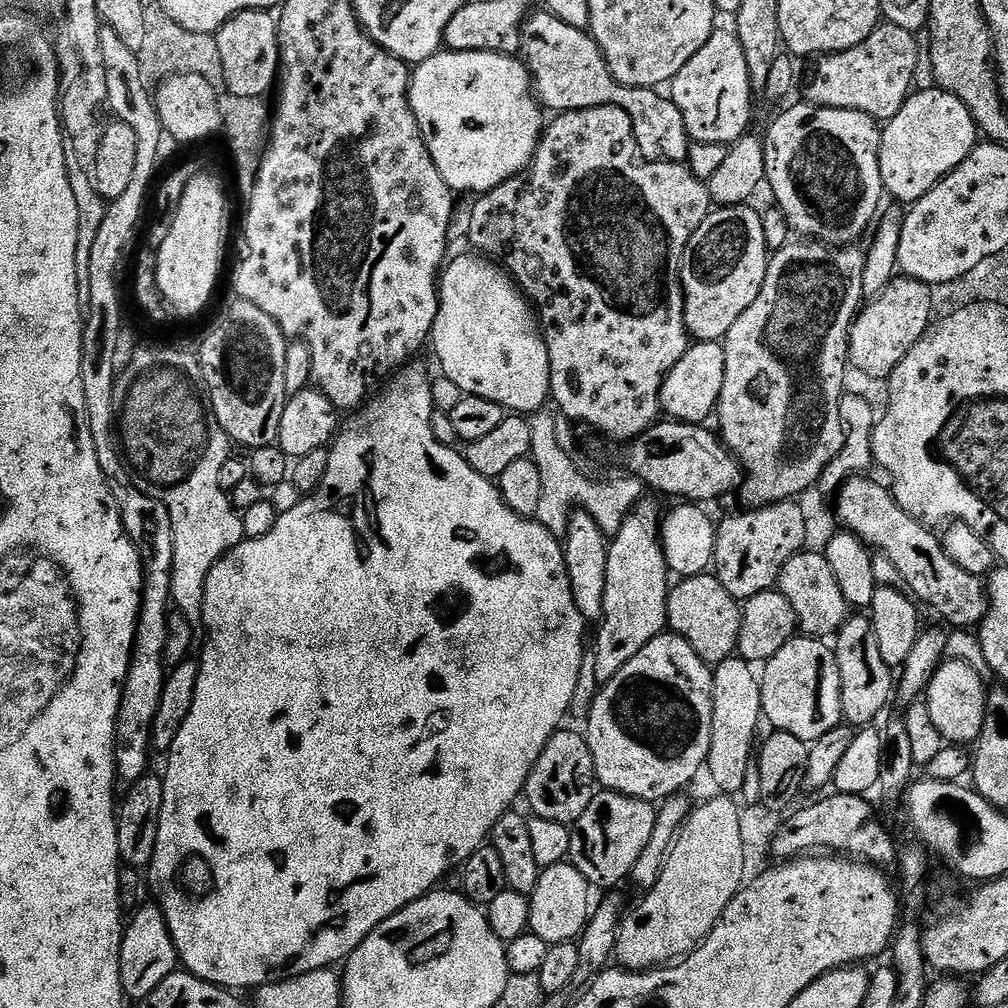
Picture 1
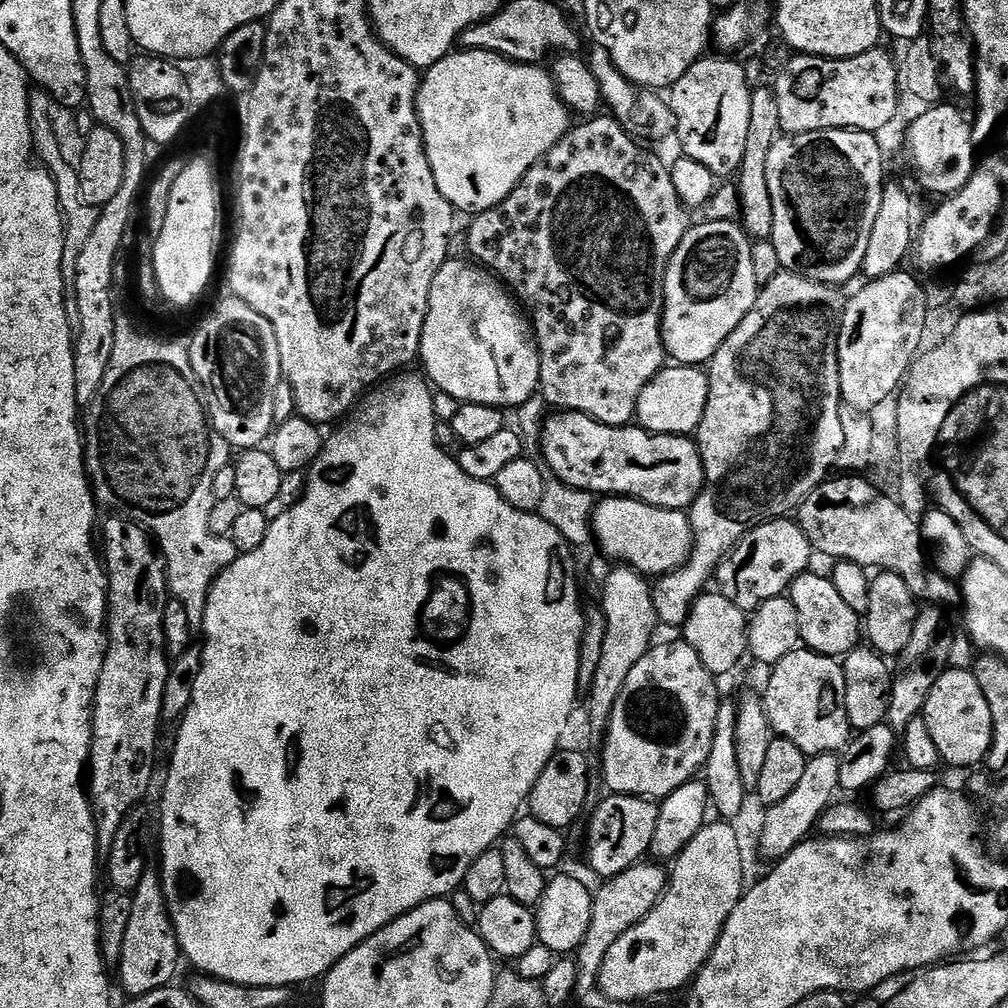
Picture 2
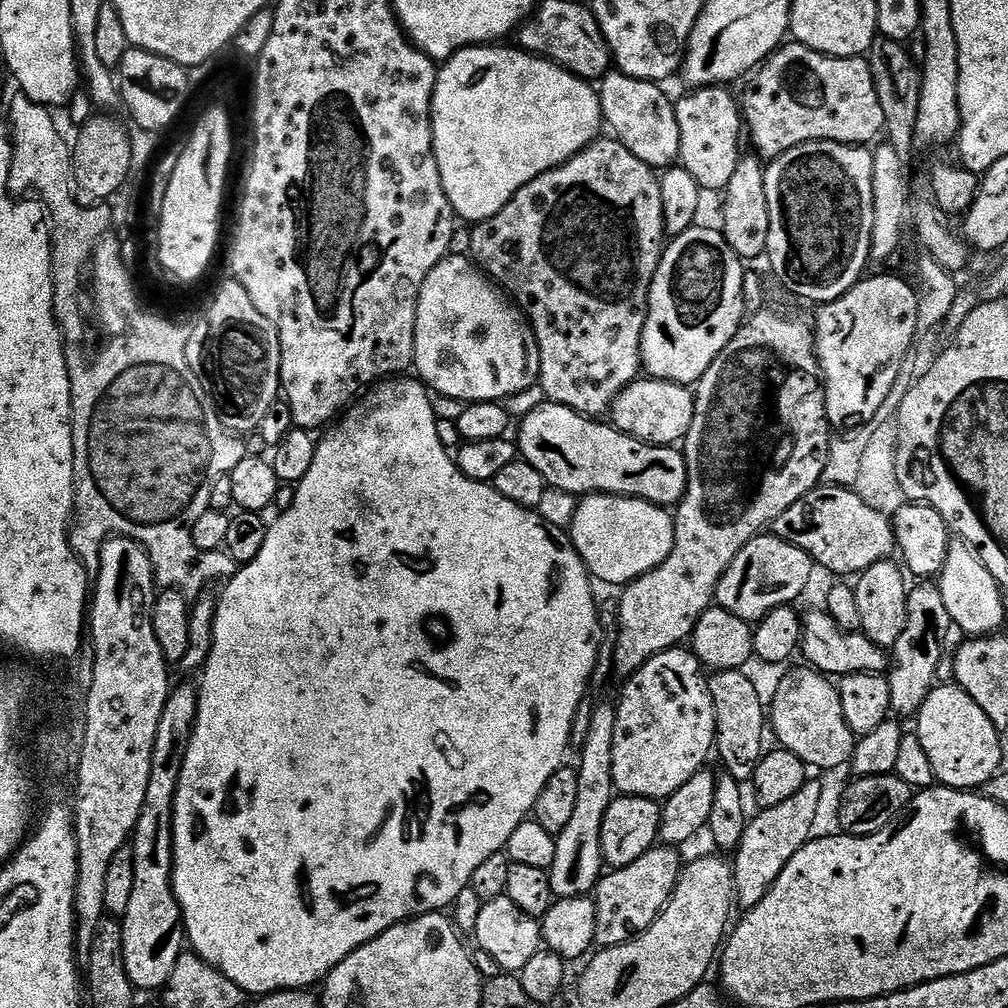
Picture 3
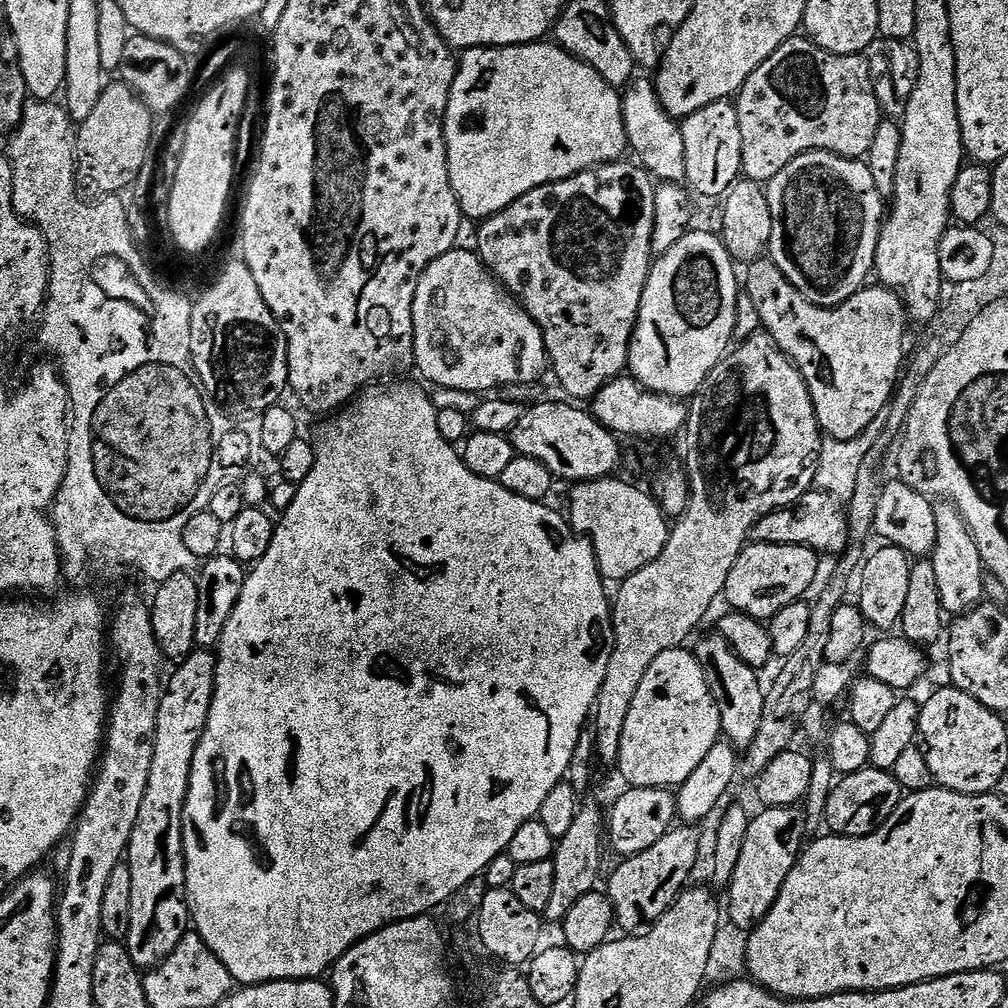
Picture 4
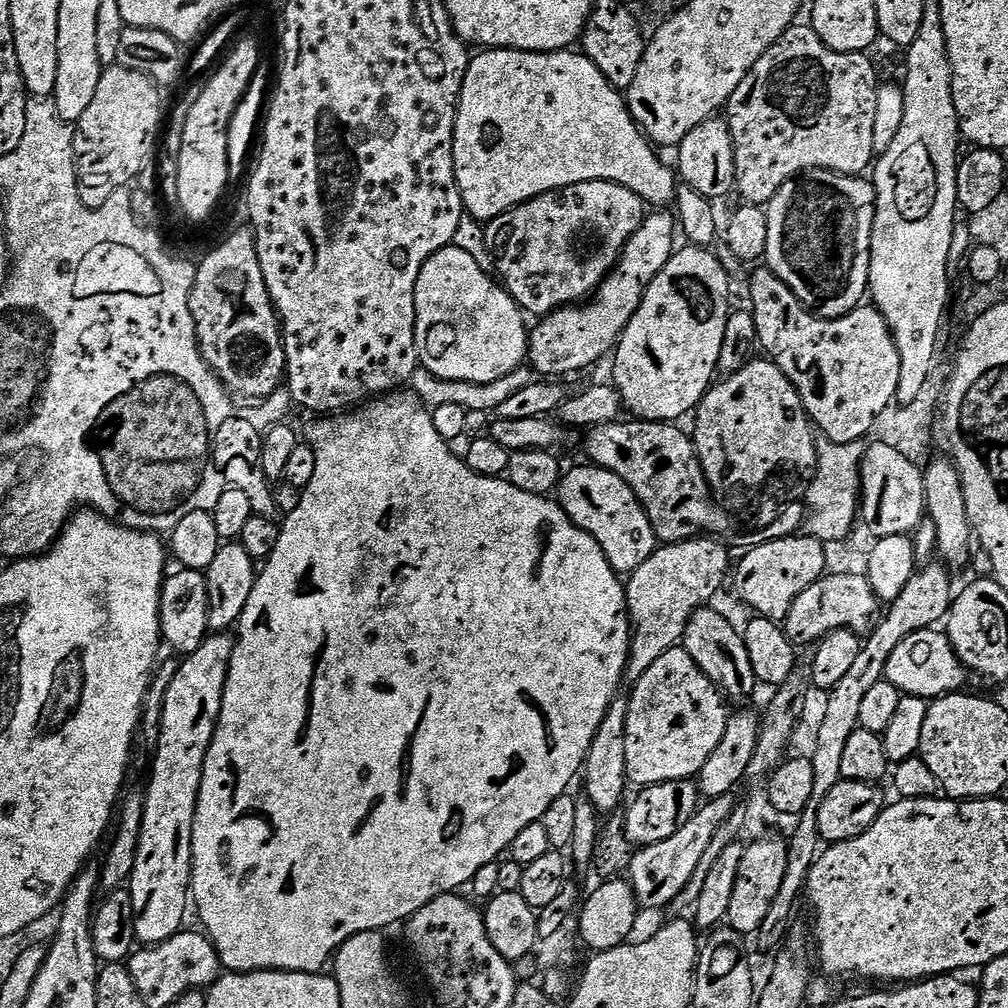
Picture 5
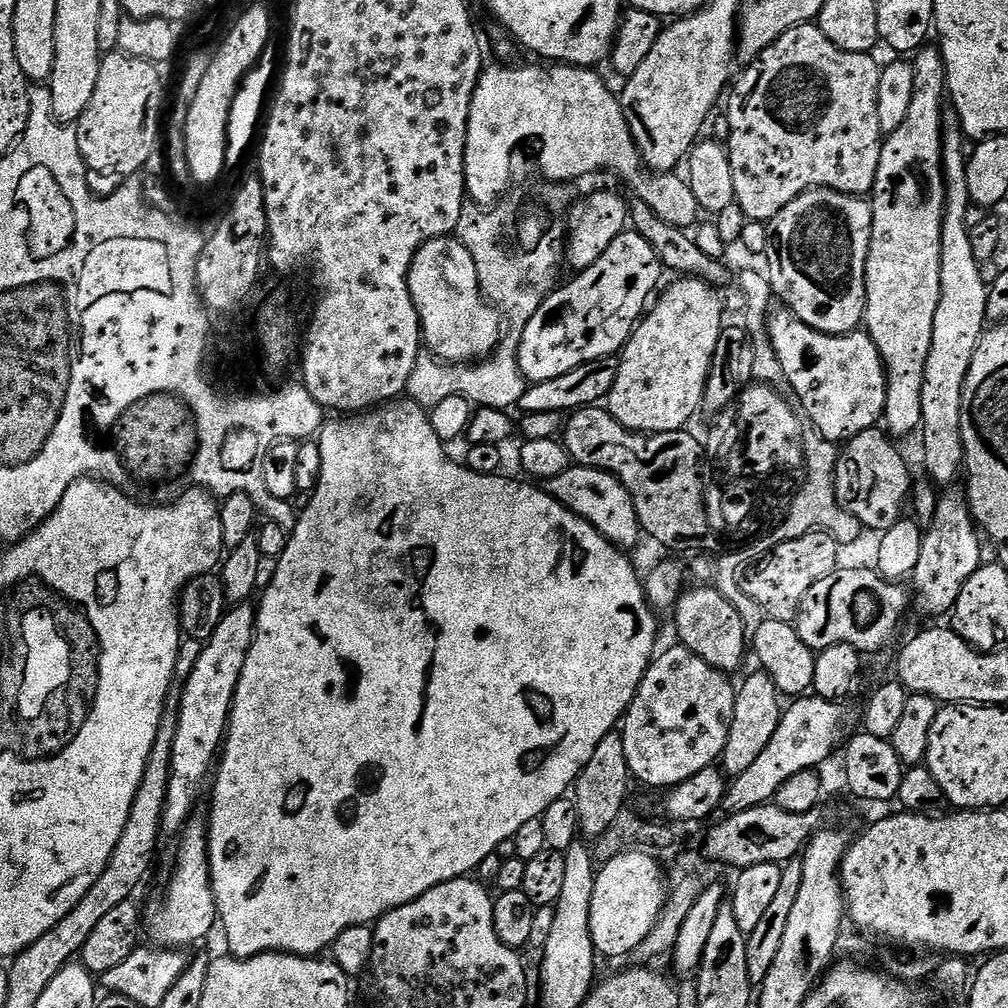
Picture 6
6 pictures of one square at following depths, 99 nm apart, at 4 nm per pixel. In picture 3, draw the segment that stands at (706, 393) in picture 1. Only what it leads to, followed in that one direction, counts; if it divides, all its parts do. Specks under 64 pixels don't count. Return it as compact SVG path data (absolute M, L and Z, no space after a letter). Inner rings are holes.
M638 378L615 399L610 409L610 420L613 427L628 436L667 447L681 443L688 435L695 409L695 393L687 385Z

